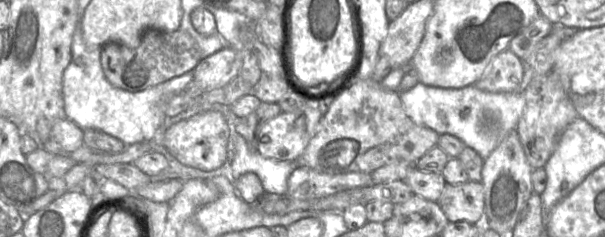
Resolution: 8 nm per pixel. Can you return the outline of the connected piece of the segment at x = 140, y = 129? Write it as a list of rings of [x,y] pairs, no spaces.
[[[80,25],[72,40],[71,61],[63,74],[63,97],[66,117],[82,129],[98,129],[120,139],[126,145],[151,141],[166,118],[168,100],[186,88],[193,79],[188,71],[161,84],[139,92],[113,86],[105,77],[101,65],[102,47],[88,46]]]

